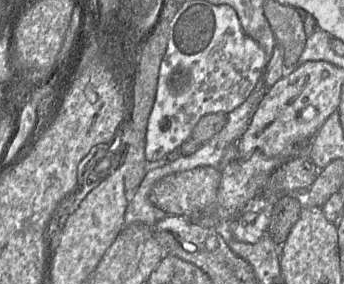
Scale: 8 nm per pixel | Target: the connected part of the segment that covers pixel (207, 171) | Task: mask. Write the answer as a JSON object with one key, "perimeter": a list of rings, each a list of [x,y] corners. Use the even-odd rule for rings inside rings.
{"perimeter":[[[199,166],[188,171],[169,175],[160,180],[153,187],[150,199],[154,206],[164,214],[199,214],[199,212],[204,212],[215,203],[220,180],[220,166]]]}

